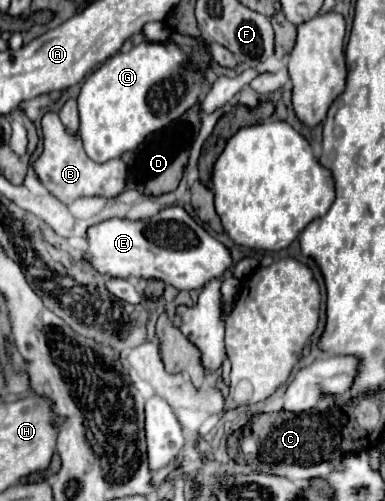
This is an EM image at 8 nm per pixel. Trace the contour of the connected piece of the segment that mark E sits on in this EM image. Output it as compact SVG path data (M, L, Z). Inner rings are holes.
M168 206L140 222L112 218L92 226L88 230L88 260L98 272L114 278L158 278L178 290L204 288L212 278L222 278L232 266L230 250L198 226L180 206Z

